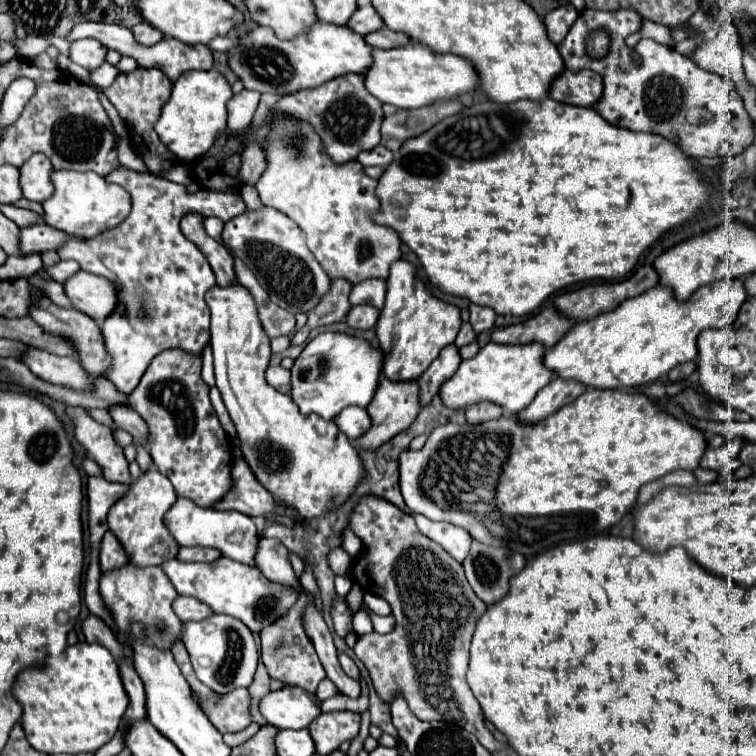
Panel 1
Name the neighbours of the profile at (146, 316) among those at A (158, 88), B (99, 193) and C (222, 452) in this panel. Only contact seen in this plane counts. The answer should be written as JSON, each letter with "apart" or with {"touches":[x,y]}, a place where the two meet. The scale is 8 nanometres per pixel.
{"A":{"touches":[154,173]},"B":{"touches":[125,217]},"C":{"touches":[157,355]}}

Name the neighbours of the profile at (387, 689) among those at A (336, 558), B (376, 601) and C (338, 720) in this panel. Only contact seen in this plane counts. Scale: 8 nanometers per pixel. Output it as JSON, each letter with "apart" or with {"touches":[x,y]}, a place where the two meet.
{"A":{"touches":[351,567]},"B":{"touches":[381,598]},"C":"apart"}

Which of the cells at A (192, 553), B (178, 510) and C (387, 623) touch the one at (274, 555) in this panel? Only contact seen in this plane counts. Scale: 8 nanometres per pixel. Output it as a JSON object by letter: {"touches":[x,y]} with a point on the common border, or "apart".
{"A":"apart","B":{"touches":[256,549]},"C":"apart"}

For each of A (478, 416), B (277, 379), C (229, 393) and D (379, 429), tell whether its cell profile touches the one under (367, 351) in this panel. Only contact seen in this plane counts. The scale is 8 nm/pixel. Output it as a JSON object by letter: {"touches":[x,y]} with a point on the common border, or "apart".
{"A":"apart","B":{"touches":[290,382]},"C":{"touches":[320,416]},"D":{"touches":[367,411]}}

